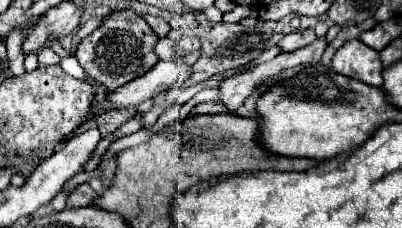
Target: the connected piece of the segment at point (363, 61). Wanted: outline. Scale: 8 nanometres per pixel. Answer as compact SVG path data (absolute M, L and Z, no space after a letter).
M351 39L335 51L331 59L331 69L373 87L379 87L383 81L381 79L383 65L381 65L379 53L363 45L359 39Z

